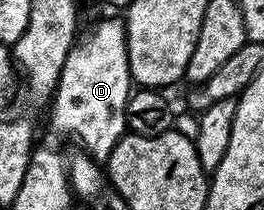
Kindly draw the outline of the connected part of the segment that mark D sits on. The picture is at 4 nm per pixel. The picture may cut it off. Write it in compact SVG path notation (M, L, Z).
M114 17L102 21L86 38L75 40L68 59L64 59L64 71L54 90L50 109L50 125L58 133L75 133L83 141L85 152L95 159L106 159L117 141L127 132L126 104L132 92L132 78L128 67L126 46L126 22Z

